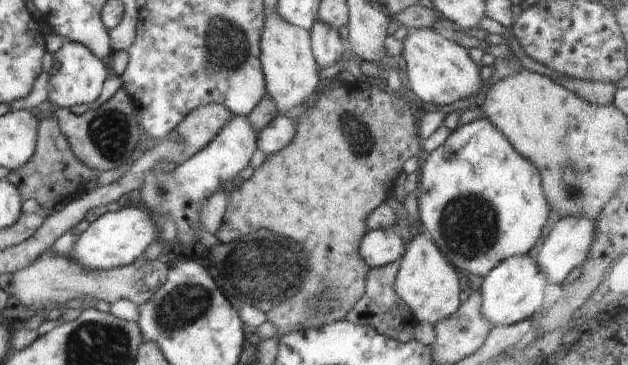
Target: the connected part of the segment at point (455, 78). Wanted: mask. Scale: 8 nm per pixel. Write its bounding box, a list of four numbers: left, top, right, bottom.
[402,27,484,107]

